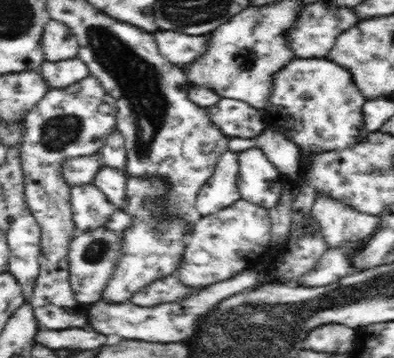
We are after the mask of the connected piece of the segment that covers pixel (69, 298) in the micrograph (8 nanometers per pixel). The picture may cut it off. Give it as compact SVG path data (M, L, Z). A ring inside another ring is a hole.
M89 75L65 88L51 88L24 118L21 171L25 181L25 200L41 227L40 272L29 300L39 328L67 330L89 328L89 306L81 306L70 284L68 248L78 230L72 219L70 191L61 174L67 158L99 153L104 138L116 128L116 100L103 85Z

